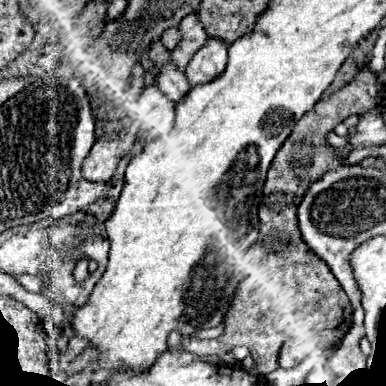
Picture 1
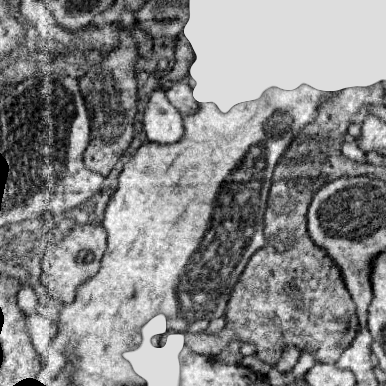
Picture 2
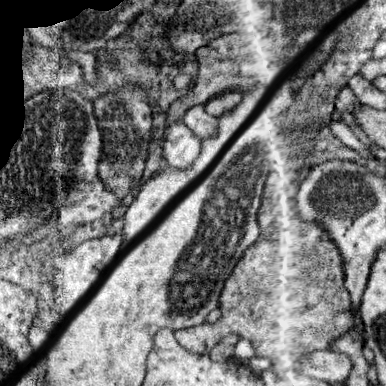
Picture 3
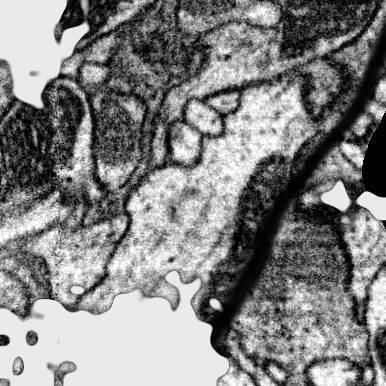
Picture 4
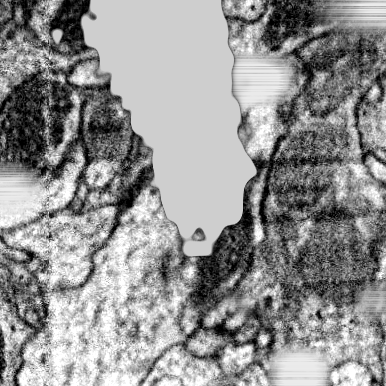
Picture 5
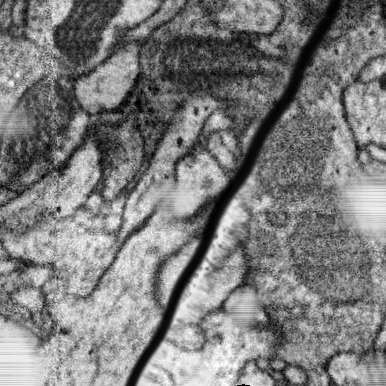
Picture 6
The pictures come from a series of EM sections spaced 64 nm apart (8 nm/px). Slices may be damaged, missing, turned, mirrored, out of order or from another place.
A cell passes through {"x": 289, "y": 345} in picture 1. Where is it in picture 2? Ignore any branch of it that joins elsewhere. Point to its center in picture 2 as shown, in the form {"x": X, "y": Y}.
{"x": 289, "y": 358}

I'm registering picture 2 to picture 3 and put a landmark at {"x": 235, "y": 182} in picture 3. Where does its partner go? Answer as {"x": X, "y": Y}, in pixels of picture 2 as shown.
{"x": 242, "y": 184}

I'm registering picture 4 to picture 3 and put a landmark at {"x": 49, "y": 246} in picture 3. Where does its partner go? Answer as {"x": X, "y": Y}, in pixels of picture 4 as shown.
{"x": 47, "y": 234}

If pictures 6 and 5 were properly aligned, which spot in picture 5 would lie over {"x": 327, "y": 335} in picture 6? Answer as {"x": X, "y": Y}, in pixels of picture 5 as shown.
{"x": 336, "y": 345}

